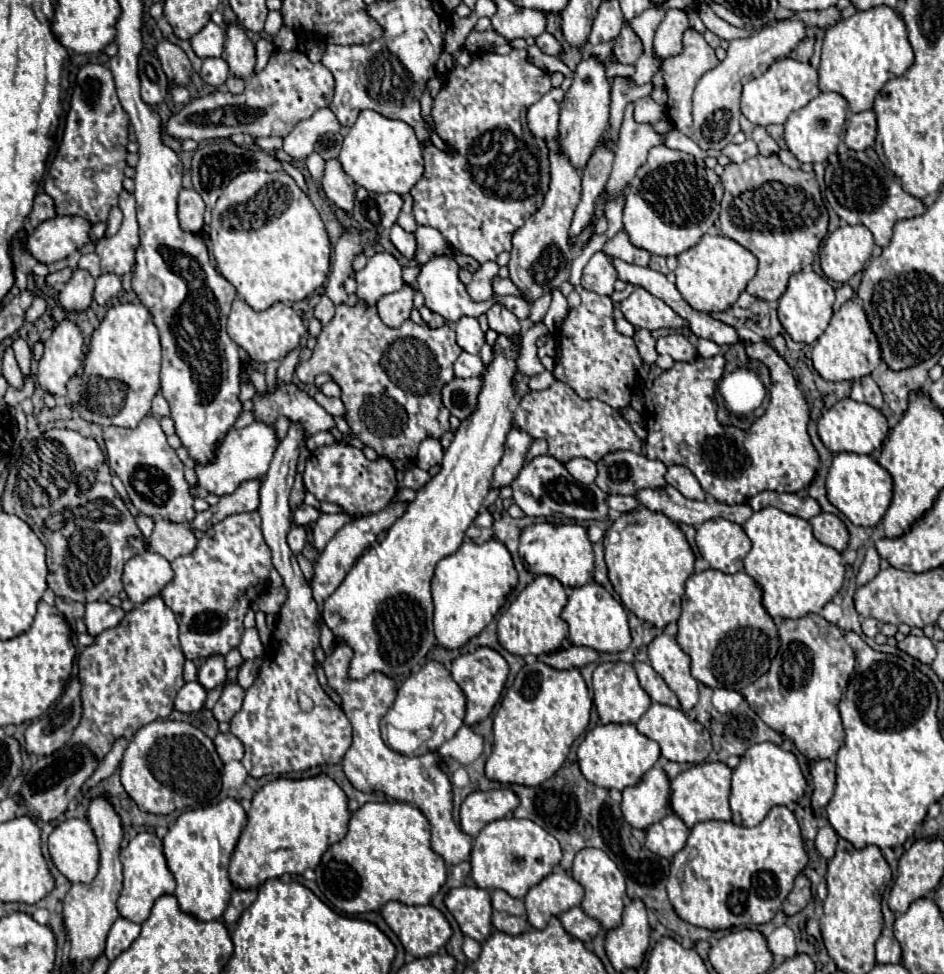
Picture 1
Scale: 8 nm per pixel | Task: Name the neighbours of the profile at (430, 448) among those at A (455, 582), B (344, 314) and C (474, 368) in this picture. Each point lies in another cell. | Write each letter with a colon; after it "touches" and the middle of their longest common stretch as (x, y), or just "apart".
A: apart
B: touches (420, 444)
C: apart

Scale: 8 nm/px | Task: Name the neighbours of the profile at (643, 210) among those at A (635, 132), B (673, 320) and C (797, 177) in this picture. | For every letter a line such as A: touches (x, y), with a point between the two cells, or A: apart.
A: touches (642, 164)
B: apart
C: touches (721, 199)

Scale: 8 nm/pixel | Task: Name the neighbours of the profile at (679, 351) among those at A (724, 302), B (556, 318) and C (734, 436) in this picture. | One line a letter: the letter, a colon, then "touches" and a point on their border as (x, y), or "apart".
A: apart
B: apart
C: touches (688, 360)

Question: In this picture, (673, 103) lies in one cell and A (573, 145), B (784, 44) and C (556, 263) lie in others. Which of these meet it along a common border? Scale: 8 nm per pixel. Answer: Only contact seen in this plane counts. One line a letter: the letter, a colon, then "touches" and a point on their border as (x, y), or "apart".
A: apart
B: touches (692, 97)
C: apart

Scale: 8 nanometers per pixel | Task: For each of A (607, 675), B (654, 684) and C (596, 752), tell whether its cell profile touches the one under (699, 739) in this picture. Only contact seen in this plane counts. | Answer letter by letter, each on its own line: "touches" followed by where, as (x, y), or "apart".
A: touches (643, 713)
B: touches (667, 704)
C: touches (649, 738)

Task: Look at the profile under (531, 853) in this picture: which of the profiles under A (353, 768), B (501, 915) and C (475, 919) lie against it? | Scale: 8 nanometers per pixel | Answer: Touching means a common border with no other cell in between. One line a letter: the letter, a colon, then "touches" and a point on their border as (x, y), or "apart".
A: touches (470, 848)
B: touches (507, 893)
C: touches (483, 888)

